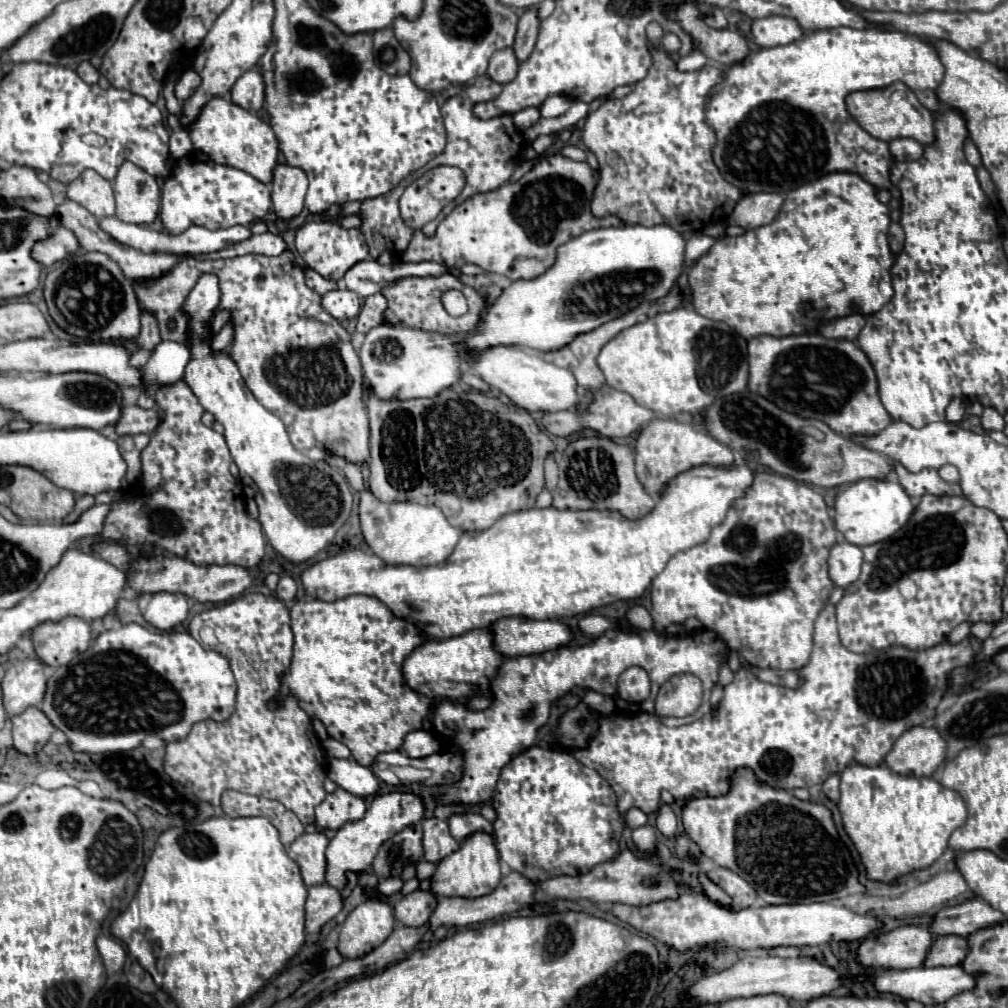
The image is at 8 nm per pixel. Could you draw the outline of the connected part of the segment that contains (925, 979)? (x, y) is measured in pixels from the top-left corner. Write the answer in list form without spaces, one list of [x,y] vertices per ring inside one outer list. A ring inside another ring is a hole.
[[[920,966],[910,970],[880,970],[874,974],[874,986],[878,992],[888,992],[904,1000],[918,1000],[922,1004],[940,1004],[960,992],[972,990],[976,986],[976,978],[968,974],[962,966],[948,966],[948,968]]]

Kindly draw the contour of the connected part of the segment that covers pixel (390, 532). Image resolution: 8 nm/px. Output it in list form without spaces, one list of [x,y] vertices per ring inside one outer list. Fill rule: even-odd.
[[[360,488],[360,526],[362,526],[362,534],[364,540],[368,542],[370,550],[380,556],[386,564],[408,564],[408,566],[432,566],[432,564],[440,564],[442,560],[446,560],[450,556],[450,552],[454,550],[454,546],[458,544],[460,536],[464,534],[462,530],[454,528],[448,524],[446,516],[442,514],[442,510],[434,504],[414,504],[414,502],[380,502],[370,490]]]

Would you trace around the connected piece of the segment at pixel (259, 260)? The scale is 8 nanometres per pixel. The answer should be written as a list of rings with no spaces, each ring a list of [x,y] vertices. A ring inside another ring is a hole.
[[[286,250],[284,254],[274,258],[260,256],[260,254],[244,254],[236,258],[202,260],[202,262],[188,258],[188,260],[180,260],[166,276],[158,280],[138,282],[134,286],[138,302],[142,304],[144,310],[156,314],[160,322],[162,340],[182,342],[188,338],[186,334],[188,316],[184,314],[182,304],[188,292],[198,282],[202,272],[212,272],[220,278],[220,288],[222,288],[220,310],[222,308],[232,310],[234,342],[230,348],[230,356],[236,360],[246,386],[260,400],[260,404],[286,424],[294,448],[308,450],[312,446],[318,446],[318,448],[326,448],[326,452],[342,456],[346,462],[352,462],[356,466],[366,464],[370,460],[370,426],[368,426],[368,410],[364,402],[366,390],[364,390],[360,358],[350,344],[350,336],[346,328],[342,328],[340,322],[334,320],[320,306],[322,296],[304,284],[304,270],[302,266],[298,266],[294,254]],[[170,320],[174,322],[174,328],[168,326]]]

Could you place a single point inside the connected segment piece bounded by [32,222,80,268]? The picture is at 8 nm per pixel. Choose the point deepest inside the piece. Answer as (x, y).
(62, 242)

